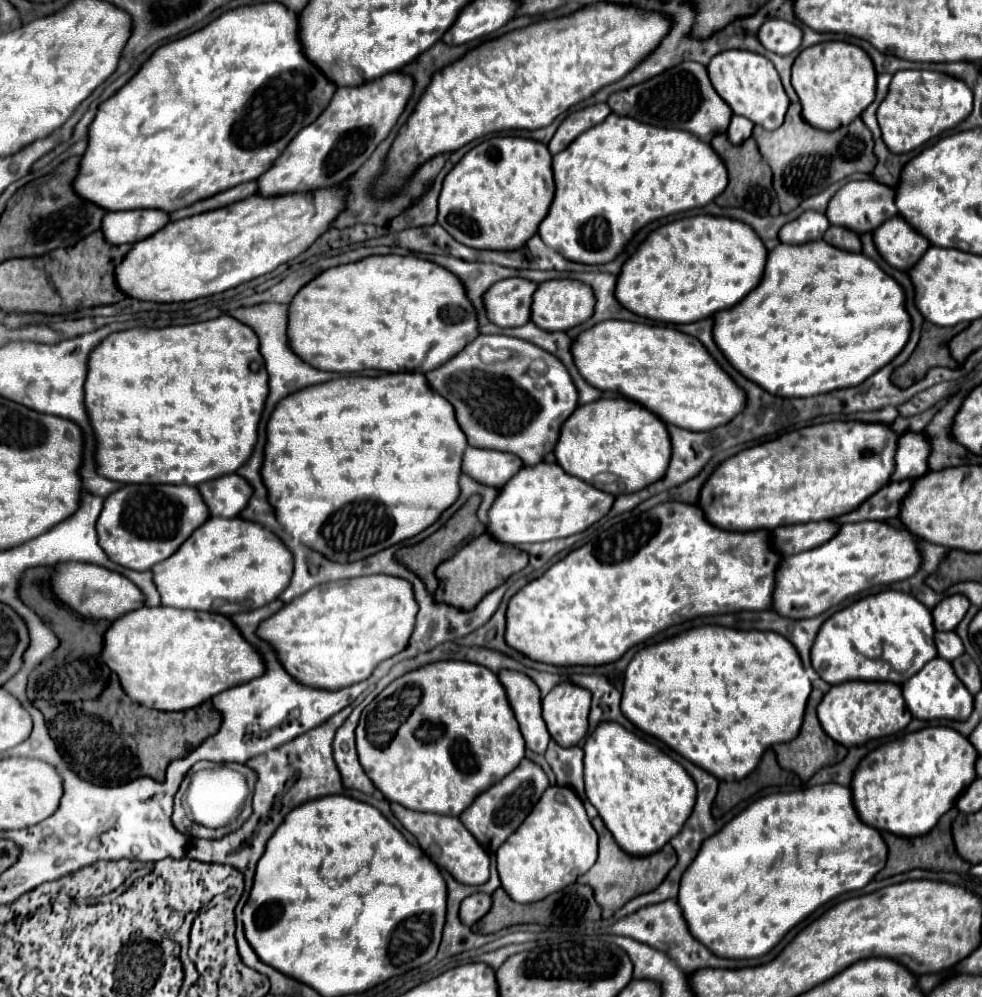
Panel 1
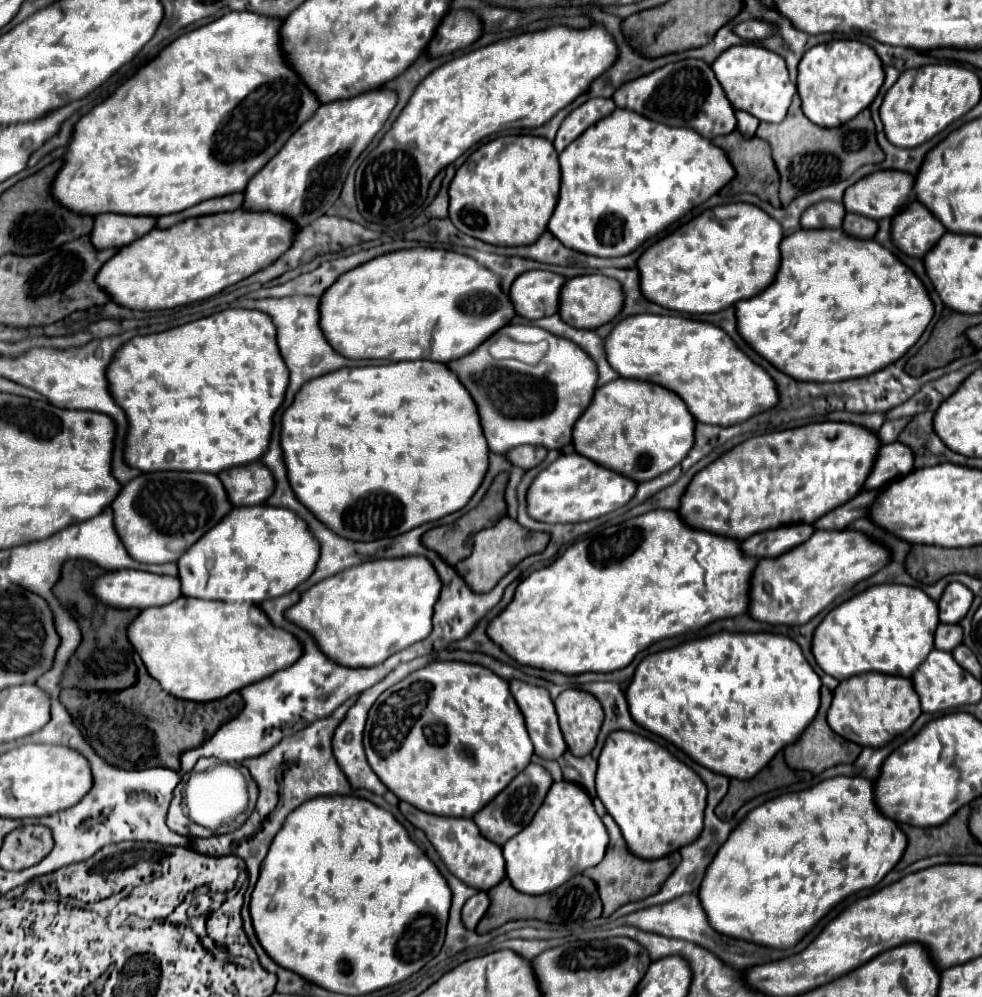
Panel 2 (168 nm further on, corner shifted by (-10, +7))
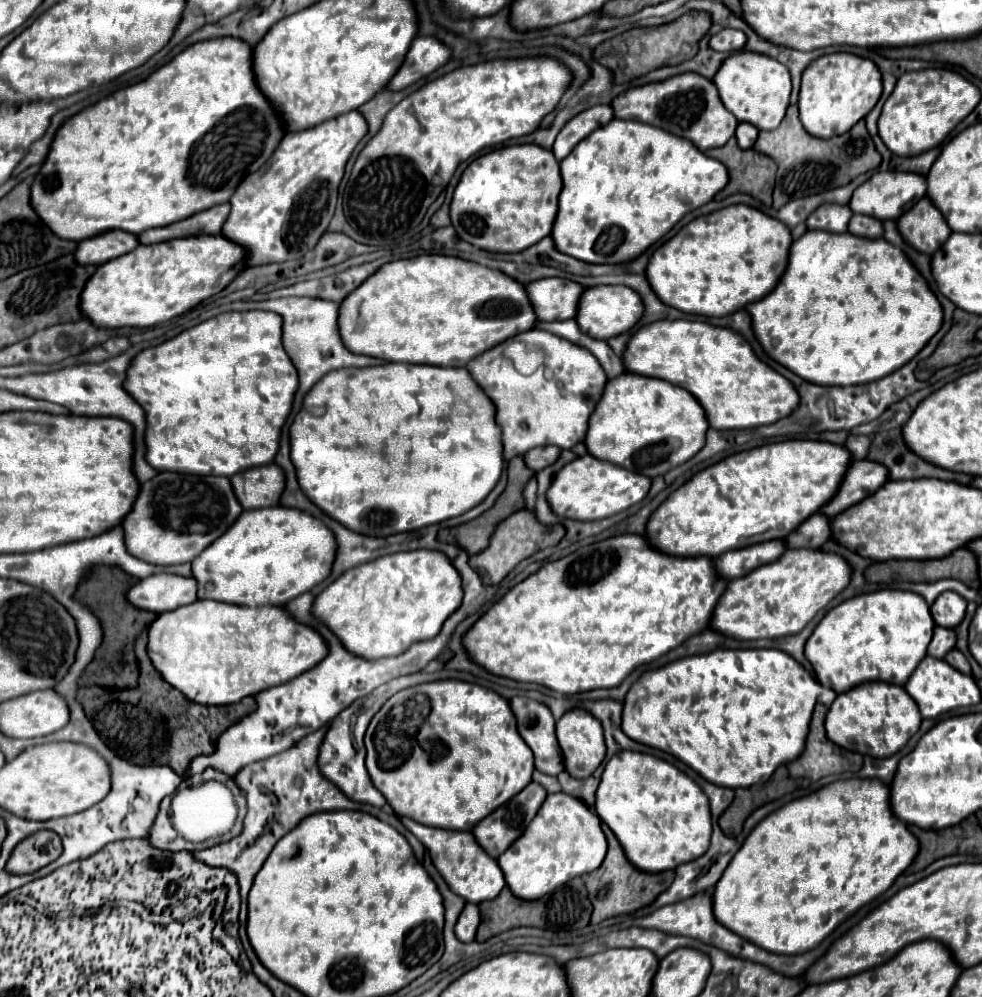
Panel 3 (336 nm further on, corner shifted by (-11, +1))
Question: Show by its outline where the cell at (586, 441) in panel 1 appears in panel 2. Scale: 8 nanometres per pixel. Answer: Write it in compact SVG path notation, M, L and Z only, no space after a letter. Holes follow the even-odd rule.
M618 378L596 390L592 404L586 408L586 412L578 418L574 426L572 444L578 454L594 460L596 464L606 466L622 476L632 476L634 472L636 482L646 482L668 472L686 458L686 454L694 444L694 424L696 424L694 416L688 412L686 404L678 400L674 392L658 384Z

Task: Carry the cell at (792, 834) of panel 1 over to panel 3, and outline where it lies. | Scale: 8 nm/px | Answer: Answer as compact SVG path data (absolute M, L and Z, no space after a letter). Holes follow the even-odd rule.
M851 778L851 780L837 780L833 784L827 784L825 788L803 796L799 800L793 800L789 804L785 804L783 808L775 810L773 814L769 814L767 818L763 818L753 832L747 836L747 840L743 842L741 850L735 854L735 858L731 860L731 864L727 866L727 870L723 872L721 880L715 886L713 892L713 912L715 918L719 922L723 922L729 930L735 930L741 938L747 938L751 942L755 942L757 946L763 946L765 950L771 950L775 954L803 954L807 950L817 948L843 920L847 920L851 914L855 914L861 906L869 904L871 900L875 900L877 896L881 896L893 882L895 878L907 870L907 866L915 860L919 852L919 842L917 838L909 832L907 824L901 822L893 810L891 810L891 802L889 802L889 786L883 784L877 778Z

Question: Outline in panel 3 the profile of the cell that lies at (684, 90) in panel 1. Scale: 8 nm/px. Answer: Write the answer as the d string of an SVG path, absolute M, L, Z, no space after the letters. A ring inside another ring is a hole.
M685 72L663 82L629 88L617 98L613 98L611 106L615 110L615 118L639 120L663 128L675 136L691 140L703 152L709 148L723 146L735 134L735 128L739 124L737 118L733 118L723 106L715 84L695 72Z

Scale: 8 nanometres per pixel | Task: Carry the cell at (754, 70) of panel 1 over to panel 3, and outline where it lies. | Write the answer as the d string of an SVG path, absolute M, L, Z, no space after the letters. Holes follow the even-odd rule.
M745 50L733 52L715 74L713 84L717 86L719 98L723 100L725 108L739 122L749 122L759 130L775 130L789 106L791 76L787 74L787 68L781 62L765 54L755 54Z

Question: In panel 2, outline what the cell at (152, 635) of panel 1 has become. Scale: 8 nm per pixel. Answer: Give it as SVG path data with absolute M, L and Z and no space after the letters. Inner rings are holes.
M180 596L178 600L166 606L142 610L136 616L136 620L130 622L126 634L130 636L130 644L142 658L148 674L156 682L160 682L162 690L166 690L174 698L192 700L192 702L210 702L224 698L230 692L236 692L248 684L254 684L274 674L276 670L284 670L292 666L302 654L302 646L292 634L274 628L260 606L246 602L230 604L222 600L198 600L198 598Z

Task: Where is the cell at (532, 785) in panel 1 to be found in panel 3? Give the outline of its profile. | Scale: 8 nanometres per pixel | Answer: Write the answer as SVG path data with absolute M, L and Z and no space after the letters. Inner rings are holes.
M531 782L525 790L521 790L517 796L513 796L507 804L499 806L495 812L491 812L487 818L483 818L475 828L473 828L473 834L479 842L479 846L483 846L483 850L487 850L487 854L491 854L491 858L497 858L501 856L527 828L527 824L535 818L537 810L541 808L543 800L547 798L547 792L543 786Z

